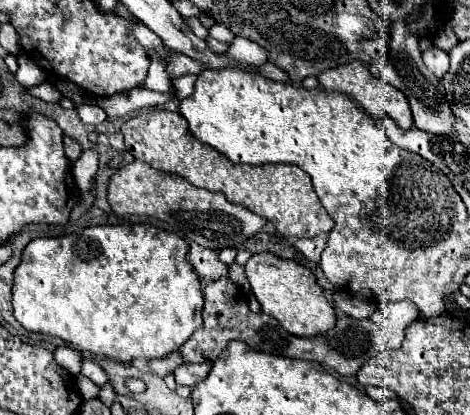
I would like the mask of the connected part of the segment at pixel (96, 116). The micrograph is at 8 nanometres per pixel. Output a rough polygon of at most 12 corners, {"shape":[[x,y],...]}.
{"shape":[[80,104],[74,108],[84,124],[96,126],[106,120],[100,106]]}

